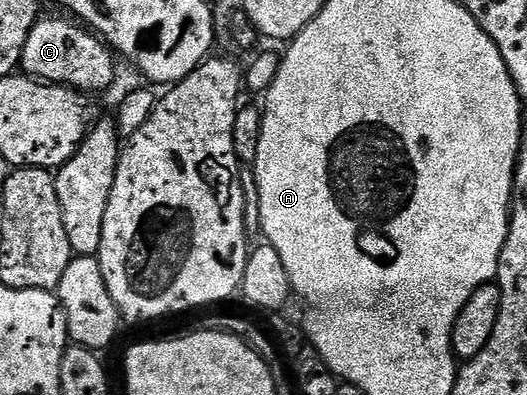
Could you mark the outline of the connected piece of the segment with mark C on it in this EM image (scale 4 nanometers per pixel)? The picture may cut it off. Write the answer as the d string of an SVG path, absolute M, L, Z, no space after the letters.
M66 16L46 17L36 21L33 31L29 31L29 39L25 39L22 72L44 83L66 85L68 89L78 89L88 95L105 92L115 81L117 62L116 54L107 42L90 28Z

